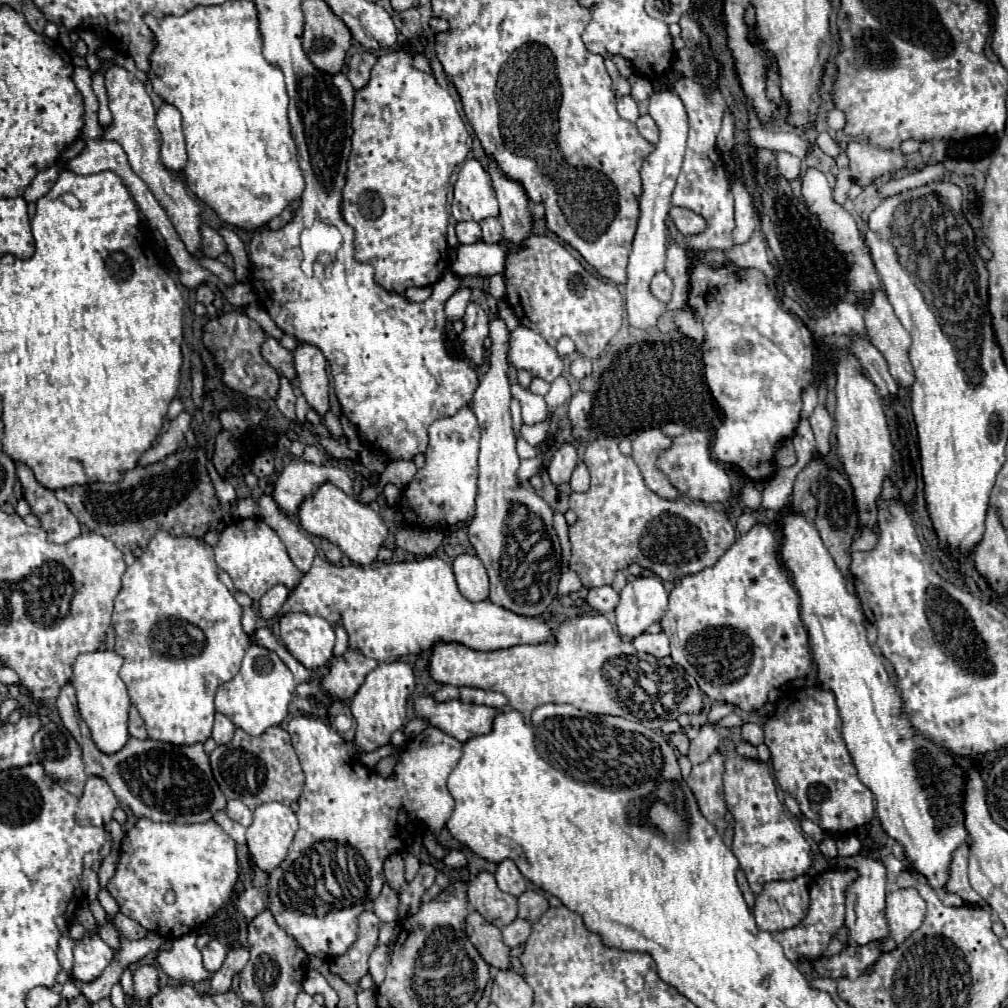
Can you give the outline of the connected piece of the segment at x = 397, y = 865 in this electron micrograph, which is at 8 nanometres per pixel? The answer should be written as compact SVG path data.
M392 854L384 862L384 876L386 876L386 882L392 884L392 888L396 892L402 890L402 886L406 884L406 880L404 880L404 860L402 860L400 854Z

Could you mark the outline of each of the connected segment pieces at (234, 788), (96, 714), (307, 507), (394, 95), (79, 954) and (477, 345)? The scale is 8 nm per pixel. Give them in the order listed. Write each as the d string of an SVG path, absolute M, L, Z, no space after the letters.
M270 726L260 736L250 736L236 728L234 738L228 744L220 744L212 750L210 762L216 782L220 784L226 798L240 800L250 810L274 800L290 806L292 802L298 802L304 788L304 772L300 768L298 756L292 748L288 732L280 726Z
M98 650L90 654L80 654L74 664L74 690L76 690L76 700L78 700L78 712L82 720L88 724L92 732L94 744L104 752L104 754L114 754L118 752L126 742L128 742L128 708L130 708L130 698L126 684L120 678L120 666L122 666L122 656L116 652L108 650Z
M324 482L314 492L314 496L308 496L308 498L302 500L302 504L298 506L298 518L300 518L302 528L308 534L330 540L352 562L356 562L360 566L368 566L370 562L374 562L380 546L388 538L388 528L384 526L378 512L374 512L370 506L364 506L364 504L356 502L352 496L348 496L344 490L336 488L330 482Z
M390 52L378 58L368 84L356 90L352 118L352 154L348 158L346 186L342 192L342 216L354 228L354 258L376 268L376 282L390 292L404 294L410 286L432 286L450 266L446 244L446 188L456 164L462 164L472 148L454 98L438 86L432 74L410 66L410 52Z
M100 936L80 940L74 946L72 974L80 982L92 982L104 972L104 968L112 962L112 958L114 958L114 950L108 944L104 944Z
M470 302L466 306L466 314L464 314L462 322L464 322L464 330L460 334L460 340L464 344L464 352L466 352L468 360L476 368L480 368L484 362L482 340L488 336L488 316L476 302Z

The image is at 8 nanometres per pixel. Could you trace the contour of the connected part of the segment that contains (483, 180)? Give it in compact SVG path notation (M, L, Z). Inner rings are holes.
M476 158L464 162L458 172L451 211L457 222L480 222L488 216L498 216L498 200L484 166Z

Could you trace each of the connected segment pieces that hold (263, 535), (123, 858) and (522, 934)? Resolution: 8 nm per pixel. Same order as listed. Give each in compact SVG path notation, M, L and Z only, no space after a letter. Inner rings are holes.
M244 518L226 526L214 546L214 560L222 570L228 572L236 590L248 594L252 600L260 600L266 590L276 584L284 584L292 590L302 578L302 572L292 564L276 530L272 530L260 518Z
M140 818L136 826L126 832L120 844L120 860L106 888L118 902L120 912L134 918L148 932L156 932L164 938L180 938L184 934L190 934L202 922L206 922L224 902L228 902L236 880L238 880L236 842L214 820L202 824L174 824ZM168 890L176 894L174 904L164 902L164 894Z
M516 918L512 924L508 924L506 928L502 928L502 938L504 938L504 944L508 944L510 948L514 946L520 946L528 940L532 932L532 924L528 920L522 920L522 918Z

